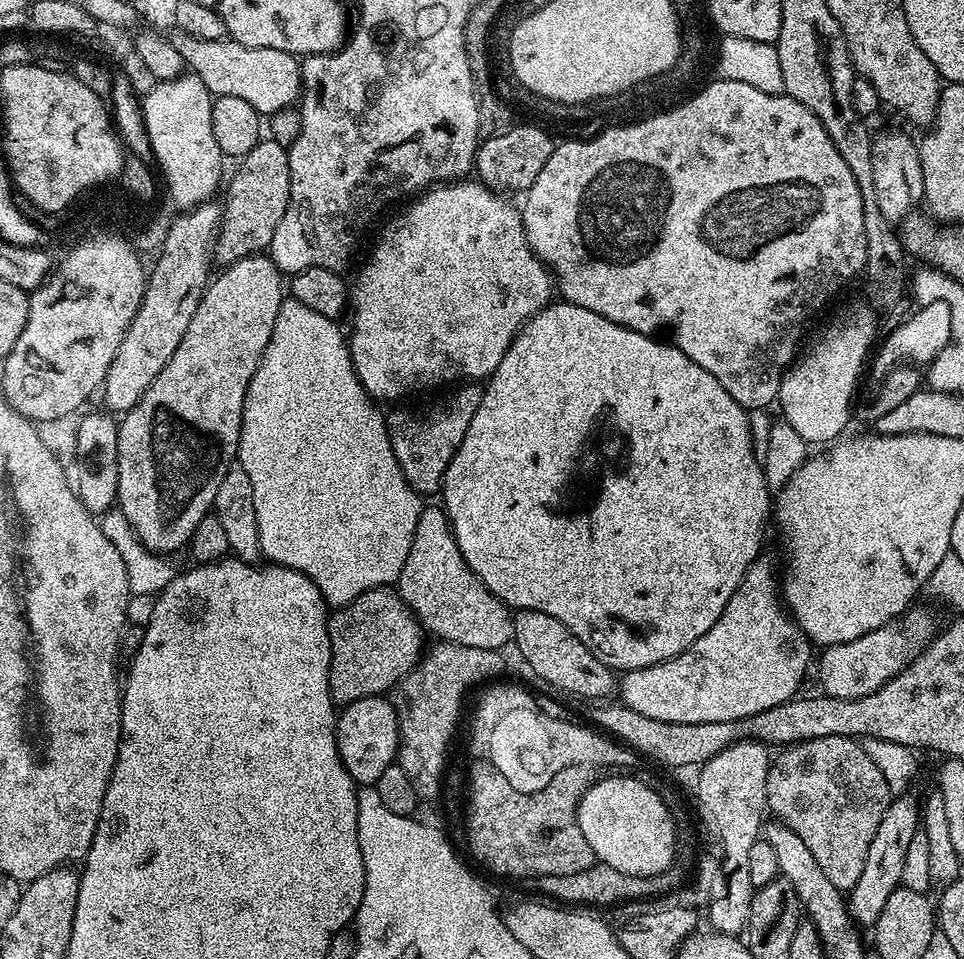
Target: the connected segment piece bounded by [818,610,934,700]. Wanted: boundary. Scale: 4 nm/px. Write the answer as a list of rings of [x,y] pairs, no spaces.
[[[909,610],[895,622],[878,630],[870,630],[870,634],[862,634],[862,638],[827,645],[821,651],[824,653],[821,656],[819,653],[818,656],[820,680],[824,683],[823,695],[833,696],[839,700],[861,700],[863,696],[874,694],[924,651],[932,641],[933,635],[931,614]]]

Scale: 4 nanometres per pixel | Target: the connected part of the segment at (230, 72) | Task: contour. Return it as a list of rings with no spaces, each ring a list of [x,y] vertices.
[[[176,34],[171,42],[178,50],[181,61],[208,87],[213,97],[229,96],[250,102],[261,114],[271,114],[283,108],[293,107],[299,101],[300,60],[291,52],[270,50],[258,46],[246,46],[231,38],[199,40],[193,36]]]

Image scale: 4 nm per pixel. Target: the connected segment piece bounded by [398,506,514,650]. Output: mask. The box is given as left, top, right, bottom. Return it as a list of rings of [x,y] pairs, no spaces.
[[[425,507],[421,511],[406,566],[402,566],[398,591],[417,620],[441,641],[485,650],[504,650],[507,644],[509,647],[513,643],[513,613],[472,573],[462,558],[443,507]]]

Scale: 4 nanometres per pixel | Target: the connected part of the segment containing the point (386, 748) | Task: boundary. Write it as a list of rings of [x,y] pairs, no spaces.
[[[371,696],[358,698],[358,702],[343,705],[336,717],[336,745],[338,754],[342,758],[342,766],[346,766],[350,778],[356,785],[374,786],[379,782],[383,771],[394,764],[400,750],[400,723],[391,699],[384,696]]]

